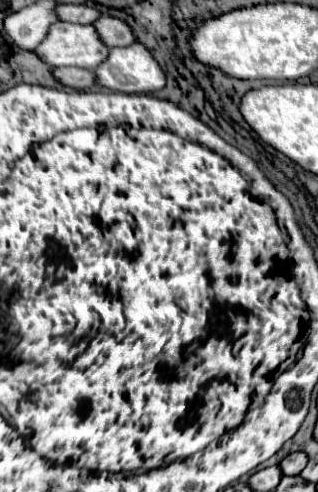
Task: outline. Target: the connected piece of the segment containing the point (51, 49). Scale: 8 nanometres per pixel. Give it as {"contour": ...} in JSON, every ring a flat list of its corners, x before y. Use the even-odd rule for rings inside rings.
{"contour":[[69,22,53,24,35,52,53,68,79,66,89,70,95,70,109,56,109,48,95,26]]}

